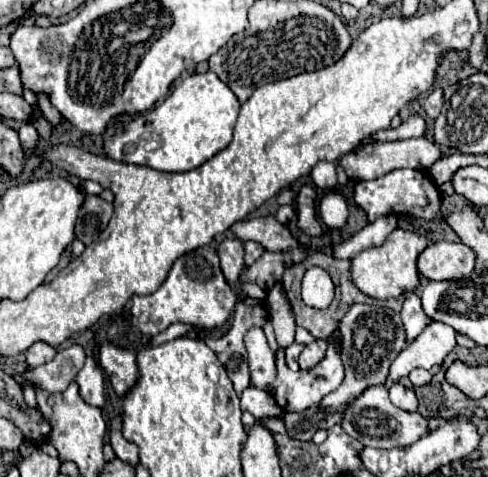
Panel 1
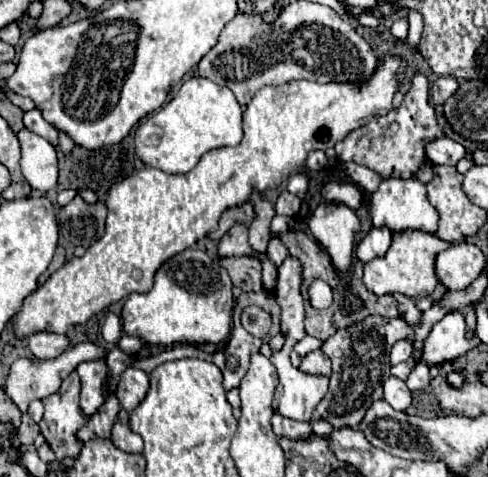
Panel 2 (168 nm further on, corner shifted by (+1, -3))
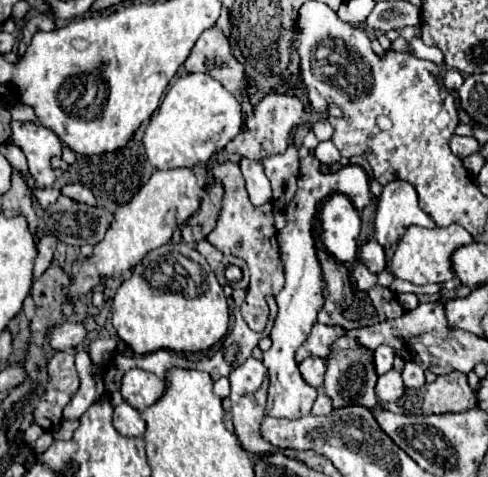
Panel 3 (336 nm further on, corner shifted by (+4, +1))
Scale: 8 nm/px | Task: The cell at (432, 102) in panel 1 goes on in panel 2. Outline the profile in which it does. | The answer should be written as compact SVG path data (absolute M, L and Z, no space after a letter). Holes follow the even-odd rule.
M447 76L447 78L439 78L433 82L431 86L431 100L435 106L441 106L453 92L457 90L457 80Z

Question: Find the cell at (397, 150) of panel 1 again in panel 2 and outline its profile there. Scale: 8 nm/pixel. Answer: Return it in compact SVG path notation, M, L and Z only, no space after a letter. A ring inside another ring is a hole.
M437 138L431 140L425 146L425 158L435 166L455 166L465 156L465 148L459 142L453 142L449 138Z

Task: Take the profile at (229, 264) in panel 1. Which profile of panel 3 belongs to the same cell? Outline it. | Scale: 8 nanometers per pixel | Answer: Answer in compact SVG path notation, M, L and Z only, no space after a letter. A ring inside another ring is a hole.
M226 160L222 164L212 164L212 174L224 186L224 196L222 196L222 206L220 206L220 212L218 212L216 226L206 236L206 240L214 248L218 248L220 252L238 256L246 262L246 266L250 270L250 282L246 298L240 308L242 308L242 316L244 316L246 324L252 330L262 332L266 322L268 322L266 296L268 294L276 296L284 286L284 266L282 266L280 252L278 252L278 242L276 242L274 208L272 208L270 202L266 202L262 206L254 206L250 202L248 192L246 192L246 182L244 182L244 176L242 176L238 164L230 162L230 160Z

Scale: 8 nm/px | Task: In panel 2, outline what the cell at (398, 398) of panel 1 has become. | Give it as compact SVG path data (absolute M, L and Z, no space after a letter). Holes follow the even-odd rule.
M391 376L385 384L385 400L395 408L395 410L407 410L411 406L411 390L407 388L407 384L395 376Z

